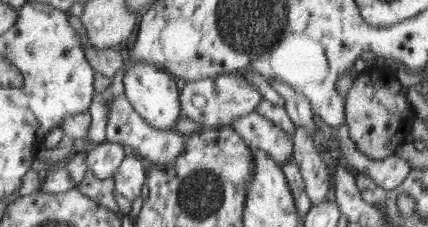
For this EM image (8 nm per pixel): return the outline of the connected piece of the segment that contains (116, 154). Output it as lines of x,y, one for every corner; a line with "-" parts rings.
104,141
88,153
86,165
95,175
114,178
124,158
124,145

